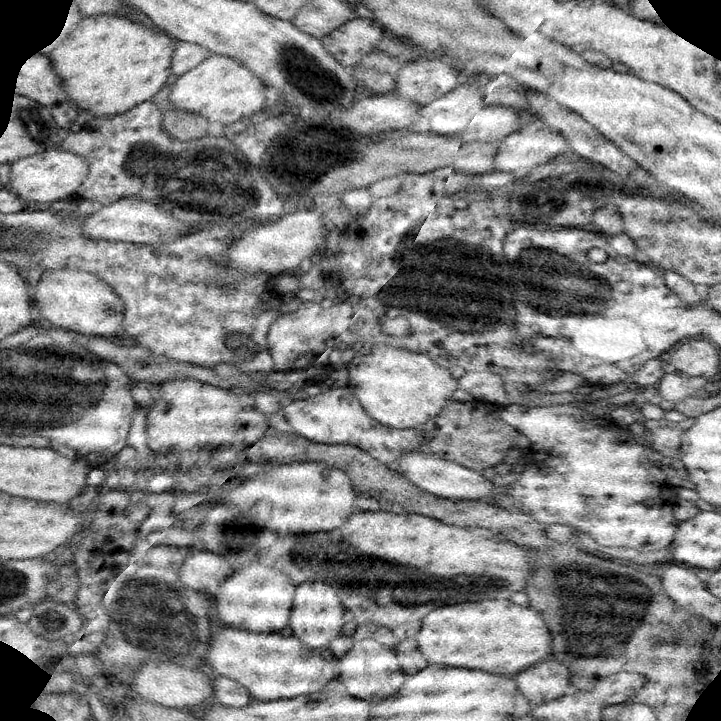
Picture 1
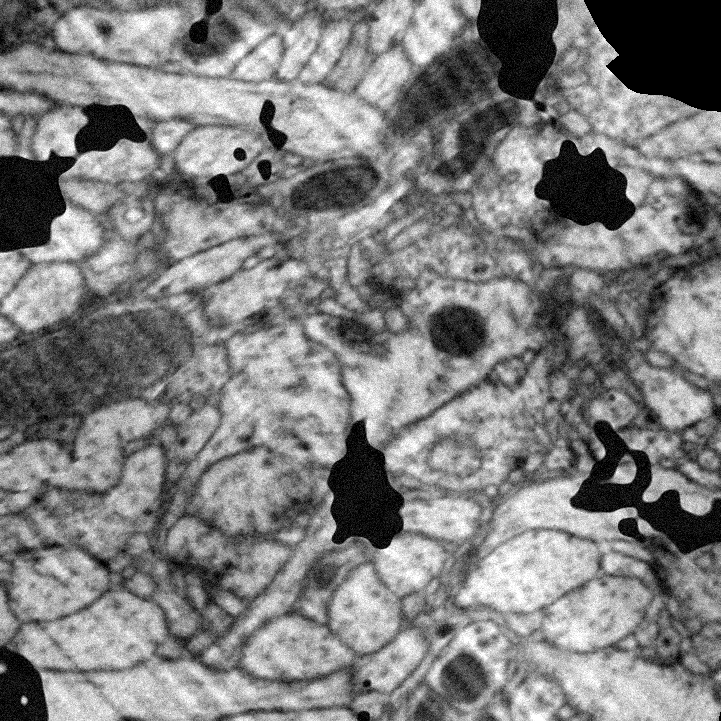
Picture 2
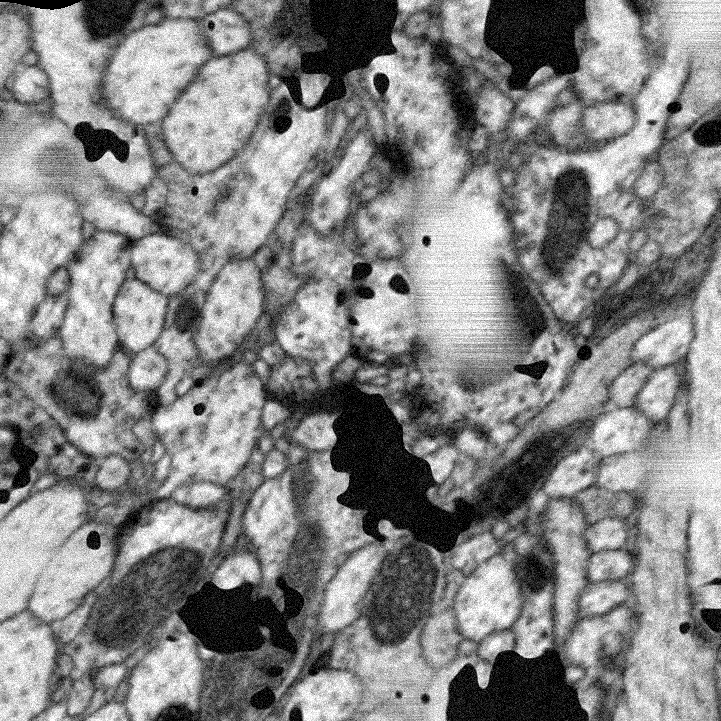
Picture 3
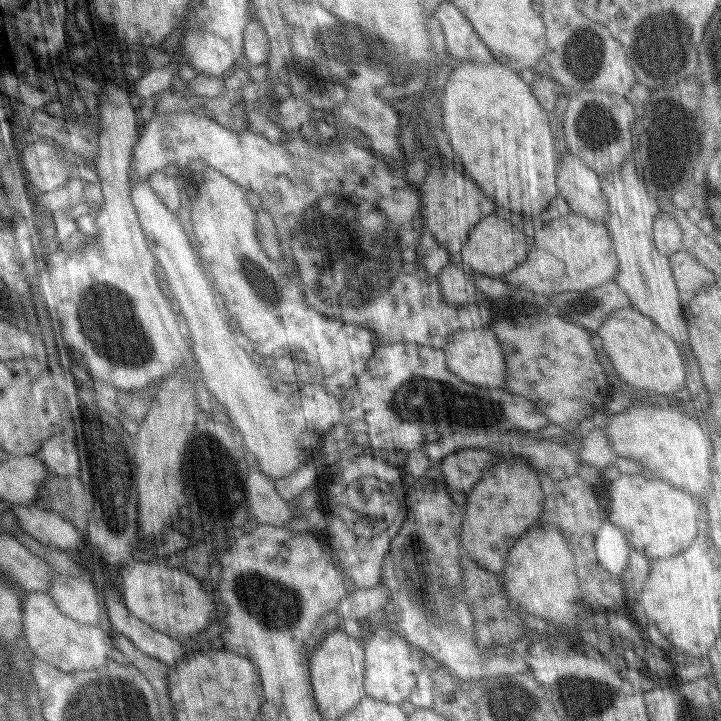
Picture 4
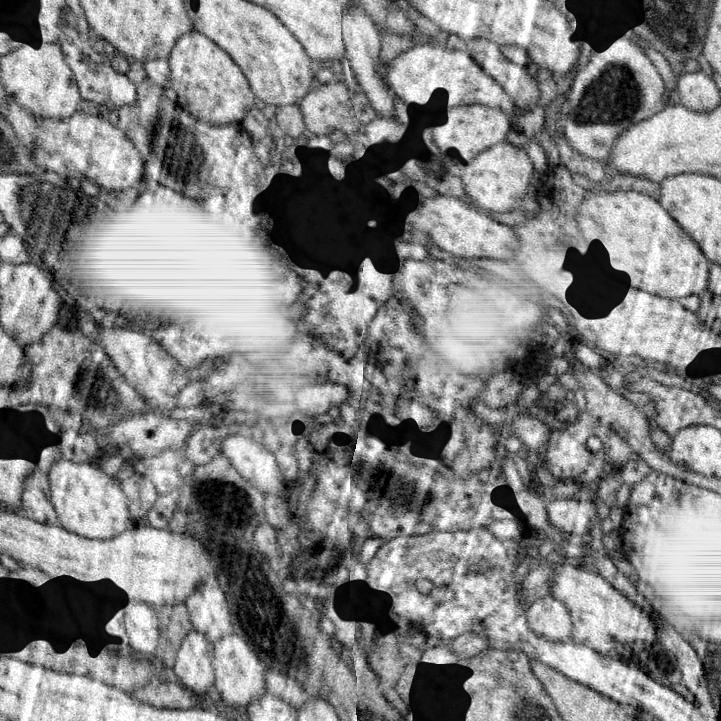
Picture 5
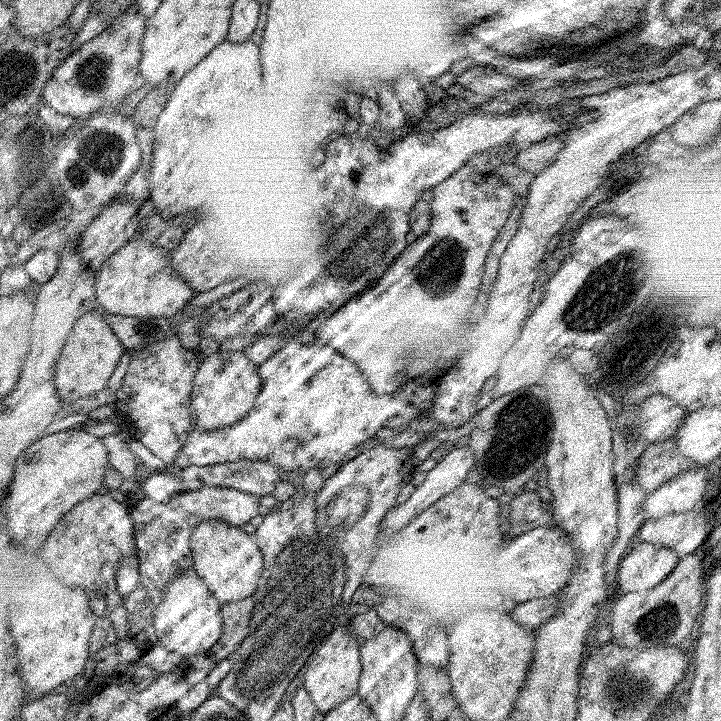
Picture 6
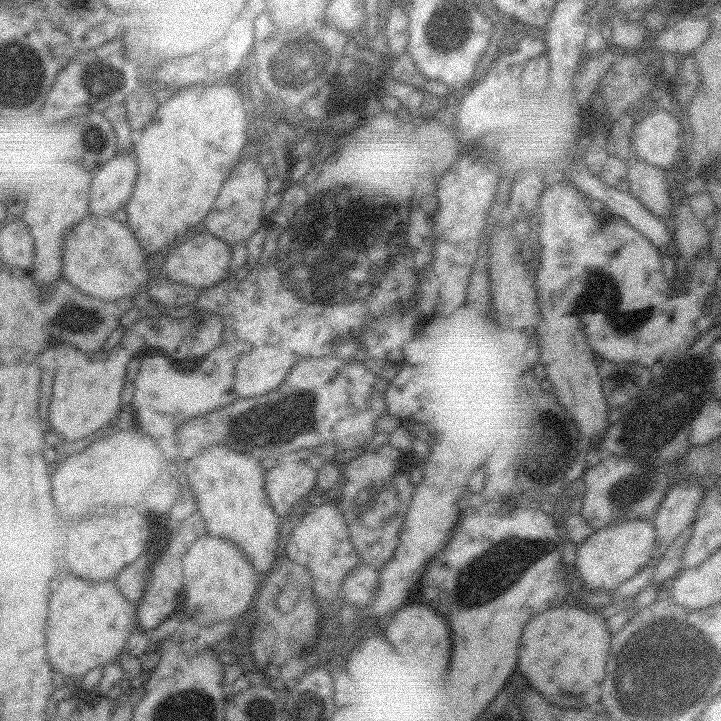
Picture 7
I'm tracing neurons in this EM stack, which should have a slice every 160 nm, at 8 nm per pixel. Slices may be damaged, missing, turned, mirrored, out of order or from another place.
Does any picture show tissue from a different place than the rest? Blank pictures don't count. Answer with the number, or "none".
none

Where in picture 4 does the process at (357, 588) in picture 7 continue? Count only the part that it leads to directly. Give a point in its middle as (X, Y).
(359, 605)

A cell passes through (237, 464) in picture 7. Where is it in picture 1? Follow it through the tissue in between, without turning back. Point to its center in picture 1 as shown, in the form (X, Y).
(85, 301)

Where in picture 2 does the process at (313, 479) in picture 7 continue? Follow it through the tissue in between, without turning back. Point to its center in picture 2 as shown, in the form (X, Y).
(99, 521)

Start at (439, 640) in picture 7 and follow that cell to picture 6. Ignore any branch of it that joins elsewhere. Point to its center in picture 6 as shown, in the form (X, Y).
(390, 673)

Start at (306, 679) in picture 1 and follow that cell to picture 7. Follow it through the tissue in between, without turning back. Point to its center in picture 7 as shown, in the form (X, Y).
(88, 387)

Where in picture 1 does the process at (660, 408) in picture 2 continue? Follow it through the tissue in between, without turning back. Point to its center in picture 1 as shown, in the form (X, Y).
(705, 539)

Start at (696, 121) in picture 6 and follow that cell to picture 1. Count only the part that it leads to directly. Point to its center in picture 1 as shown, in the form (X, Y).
(697, 356)

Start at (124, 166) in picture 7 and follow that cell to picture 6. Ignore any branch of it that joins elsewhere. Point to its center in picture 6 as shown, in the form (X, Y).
(110, 231)

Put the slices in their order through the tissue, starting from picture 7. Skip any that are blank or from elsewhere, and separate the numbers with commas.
7, 4, 6, 2, 5, 3, 1

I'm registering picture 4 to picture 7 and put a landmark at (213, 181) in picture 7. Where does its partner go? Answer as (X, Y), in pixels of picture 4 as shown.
(476, 168)

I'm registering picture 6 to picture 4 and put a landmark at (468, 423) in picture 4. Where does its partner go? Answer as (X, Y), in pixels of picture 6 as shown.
(240, 455)

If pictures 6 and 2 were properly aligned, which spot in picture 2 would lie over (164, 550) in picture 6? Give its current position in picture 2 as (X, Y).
(78, 522)

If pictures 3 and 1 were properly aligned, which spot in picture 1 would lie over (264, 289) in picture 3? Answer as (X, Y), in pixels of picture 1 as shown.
(355, 484)

